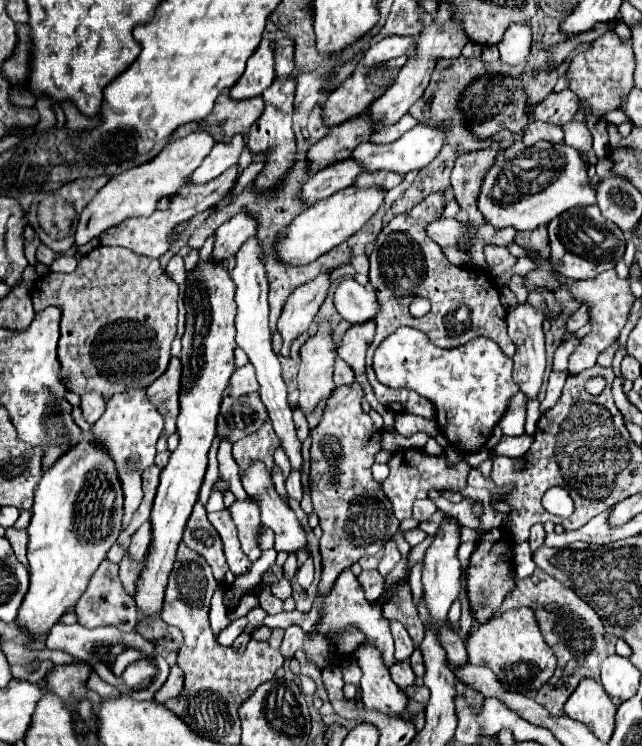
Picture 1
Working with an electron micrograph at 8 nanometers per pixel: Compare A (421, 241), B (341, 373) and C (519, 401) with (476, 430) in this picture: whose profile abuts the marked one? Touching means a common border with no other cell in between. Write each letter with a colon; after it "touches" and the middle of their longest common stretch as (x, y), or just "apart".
A: touches (465, 343)
B: apart
C: touches (508, 406)

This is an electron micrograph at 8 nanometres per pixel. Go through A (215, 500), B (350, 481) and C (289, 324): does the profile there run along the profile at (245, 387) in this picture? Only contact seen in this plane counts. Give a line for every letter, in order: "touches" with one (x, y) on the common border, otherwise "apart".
A: apart
B: apart
C: apart

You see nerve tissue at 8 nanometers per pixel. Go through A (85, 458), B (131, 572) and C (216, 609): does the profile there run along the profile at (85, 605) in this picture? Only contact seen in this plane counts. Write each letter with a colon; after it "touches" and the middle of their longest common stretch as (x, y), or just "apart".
A: touches (89, 581)
B: touches (122, 582)
C: apart

